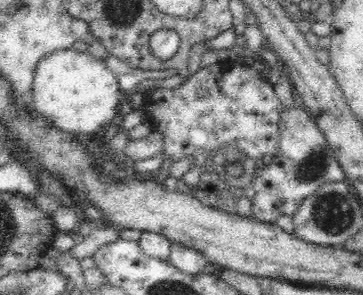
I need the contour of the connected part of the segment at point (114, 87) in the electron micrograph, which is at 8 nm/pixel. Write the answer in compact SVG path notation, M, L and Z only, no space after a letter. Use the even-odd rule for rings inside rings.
M70 46L44 54L35 65L28 94L31 97L30 108L36 115L44 117L60 131L73 135L95 134L102 126L118 121L121 106L118 80L103 61Z

